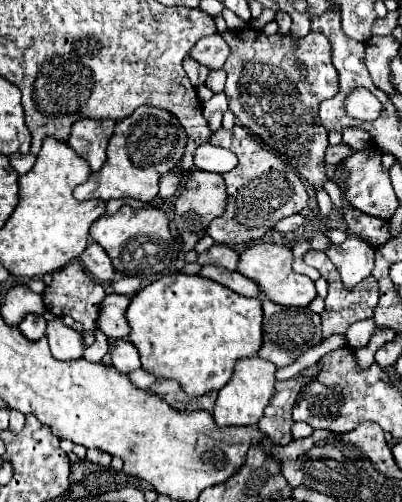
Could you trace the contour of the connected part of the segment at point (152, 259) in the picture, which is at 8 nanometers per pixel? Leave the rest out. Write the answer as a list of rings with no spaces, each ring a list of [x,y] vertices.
[[[124,205],[116,215],[104,215],[90,227],[90,237],[102,245],[114,263],[114,269],[122,275],[148,277],[164,271],[174,257],[174,237],[168,227],[168,217],[158,207],[134,209]]]

